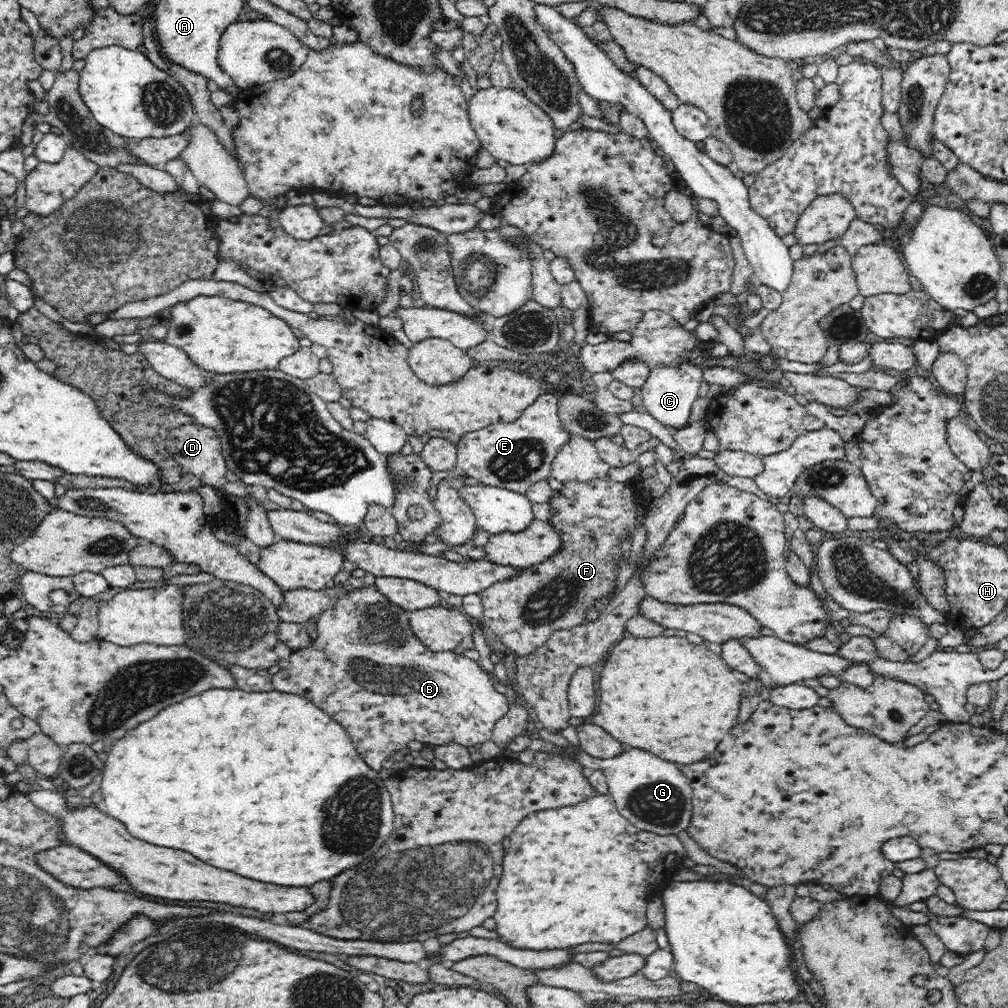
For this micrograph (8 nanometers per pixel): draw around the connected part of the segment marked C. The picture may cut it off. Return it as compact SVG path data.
M680 363L678 366L653 367L650 376L641 390L641 397L647 413L653 416L660 424L681 429L687 427L692 416L692 406L701 392L703 374L701 369L689 363Z

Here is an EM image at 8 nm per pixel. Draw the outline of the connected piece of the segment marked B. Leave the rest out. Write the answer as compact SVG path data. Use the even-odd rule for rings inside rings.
M374 586L341 592L334 608L316 616L314 646L293 651L288 668L280 669L272 678L273 690L306 697L340 722L348 730L360 758L376 772L386 758L414 740L434 747L450 742L469 747L492 740L495 724L510 710L507 703L510 694L500 694L494 689L492 675L463 654L430 652L411 632L408 614L388 602Z

